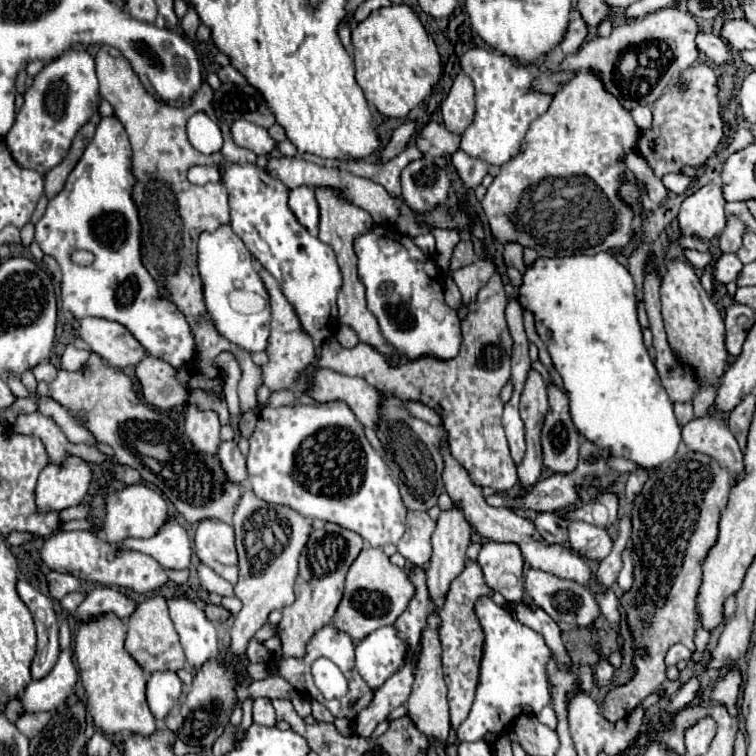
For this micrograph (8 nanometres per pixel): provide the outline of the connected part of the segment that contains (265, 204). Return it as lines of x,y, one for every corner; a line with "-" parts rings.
230,164
224,168
224,174
220,174
214,166
196,166
188,170
188,180
194,184
224,182
230,194
230,226
236,236
244,242
252,256
278,280
286,300
294,306
302,328
312,336
314,344
320,344
328,336
332,336
334,322
338,318
336,294
342,284
342,276
332,248
328,244
322,244
316,236
302,228
294,212
290,212
290,188
286,188
280,180
276,180
256,164

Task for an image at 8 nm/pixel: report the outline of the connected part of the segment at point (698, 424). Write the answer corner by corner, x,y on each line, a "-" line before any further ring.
714,404
704,416
692,418
682,426
682,442
694,452
712,456
732,476
738,476
744,470
738,442
734,440
734,434
726,426

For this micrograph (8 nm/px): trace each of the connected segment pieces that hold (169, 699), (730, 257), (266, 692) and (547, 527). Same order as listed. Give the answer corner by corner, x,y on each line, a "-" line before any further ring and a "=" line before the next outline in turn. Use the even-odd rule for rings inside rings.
154,672
148,678
146,684
146,698
150,712
164,720
172,706
178,704
178,698
182,694
182,680
174,672
=
726,252
712,264
712,276
720,284
728,284
728,282
736,280
740,268
742,268
742,262
738,260
738,256
=
270,674
264,680
256,680
256,682
248,684
248,686
238,686
236,694
238,694
240,702
244,698
260,698
260,696
292,700
294,694
296,694
296,688
286,678
282,678
280,674
=
540,512
534,518
534,526
536,526
538,534
548,544
564,544
564,542
568,542
568,530
558,524
560,518
562,518
562,514
558,514
558,512

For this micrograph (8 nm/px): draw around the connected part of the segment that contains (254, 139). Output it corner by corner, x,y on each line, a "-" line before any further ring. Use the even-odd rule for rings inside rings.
236,120
232,124
232,138
238,146
252,150
256,156
266,156
276,148
274,138
264,126
250,124
248,120

